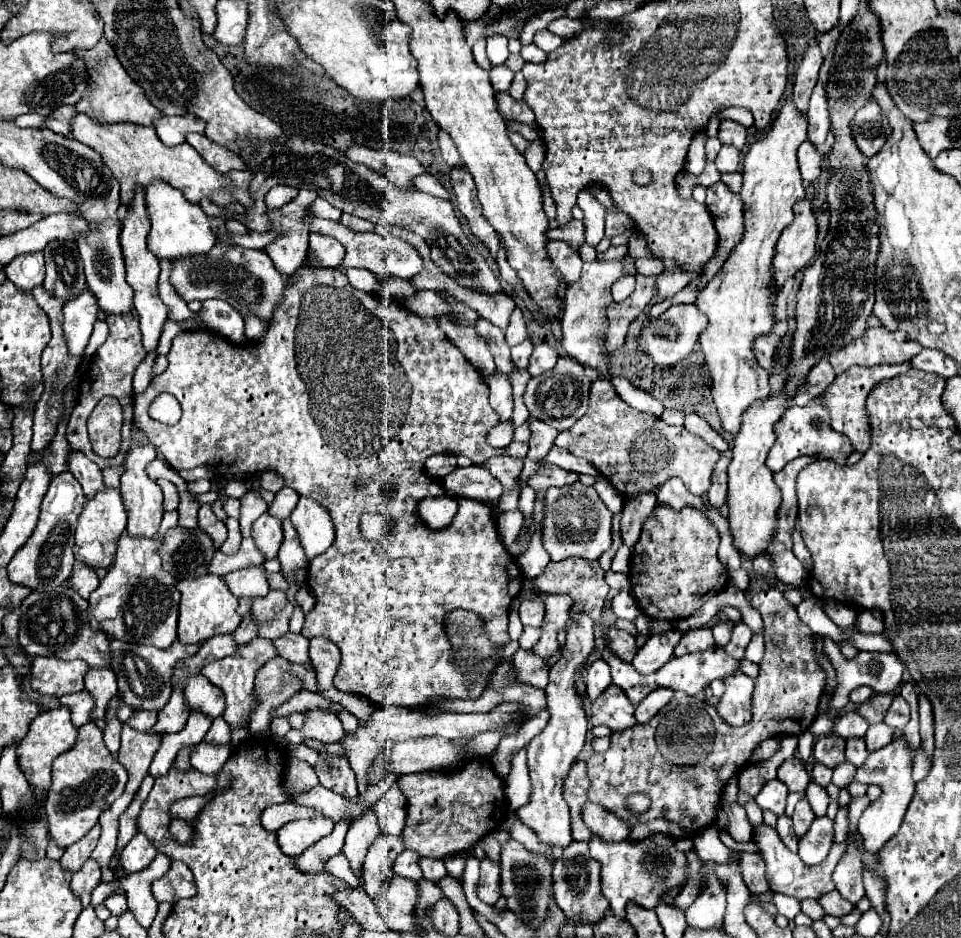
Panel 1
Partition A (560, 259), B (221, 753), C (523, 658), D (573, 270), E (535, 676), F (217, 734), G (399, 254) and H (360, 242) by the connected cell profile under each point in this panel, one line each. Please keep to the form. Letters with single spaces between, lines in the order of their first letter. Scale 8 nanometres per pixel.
A D
B
C E
F
G H

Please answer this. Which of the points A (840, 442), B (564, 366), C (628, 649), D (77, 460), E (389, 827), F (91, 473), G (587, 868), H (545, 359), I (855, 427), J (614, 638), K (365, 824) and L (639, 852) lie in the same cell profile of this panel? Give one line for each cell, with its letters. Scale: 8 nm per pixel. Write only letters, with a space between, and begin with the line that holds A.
A
B
C J
D F
E
G
H
I
K
L

